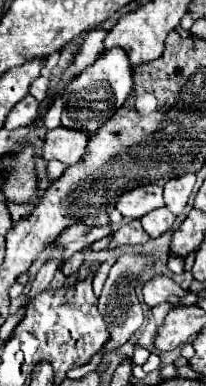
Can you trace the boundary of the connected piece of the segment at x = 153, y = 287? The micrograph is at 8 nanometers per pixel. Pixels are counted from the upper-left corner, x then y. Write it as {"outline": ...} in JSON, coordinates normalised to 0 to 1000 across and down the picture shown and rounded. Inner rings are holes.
{"outline":[[[748,718],[748,723],[728,723],[728,728],[699,738],[689,759],[699,759],[699,785],[728,790],[728,795],[748,795],[748,790],[777,790],[777,785],[806,785],[825,764],[854,764],[864,775],[883,775],[883,769],[893,769],[903,759],[922,759],[922,754],[864,744],[864,738],[854,738],[835,723],[816,723],[816,718]]]}

